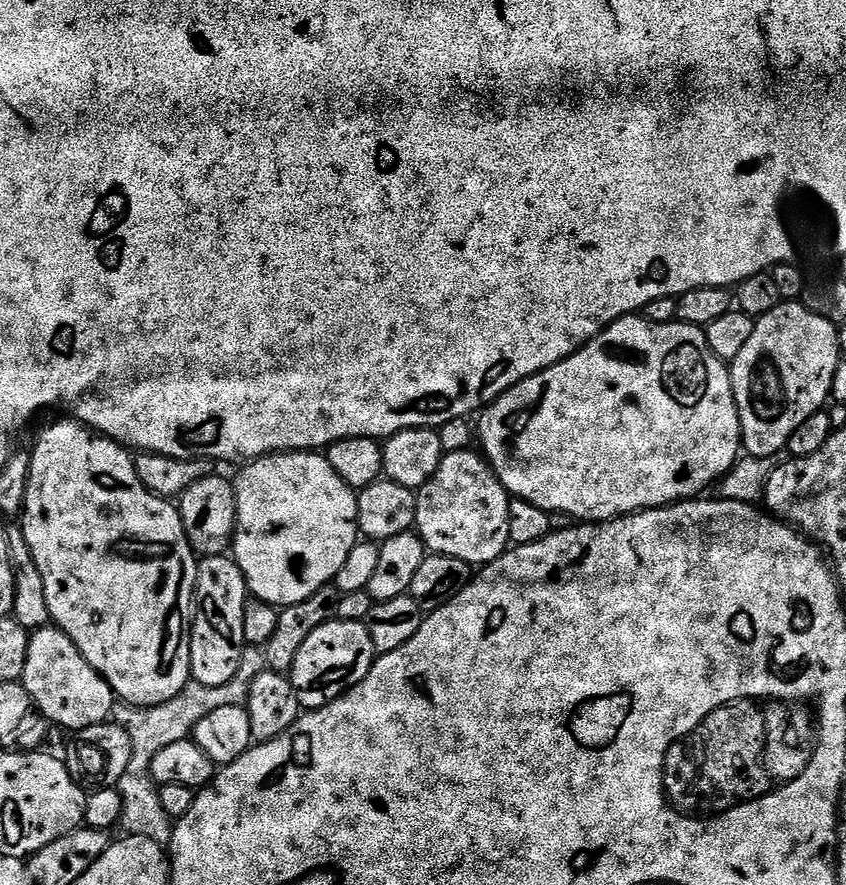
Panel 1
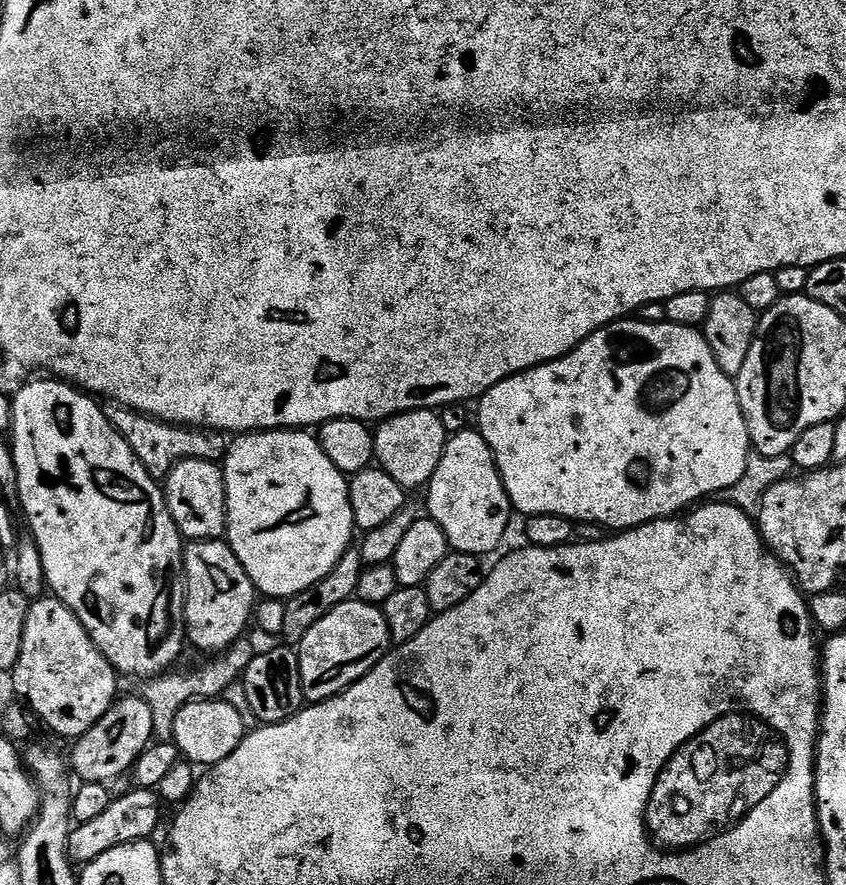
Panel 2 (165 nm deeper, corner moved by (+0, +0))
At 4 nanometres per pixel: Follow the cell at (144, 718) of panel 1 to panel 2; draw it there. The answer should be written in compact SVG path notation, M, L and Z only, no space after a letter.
M241 638L223 655L213 659L216 660L213 664L206 664L197 672L173 671L171 674L151 678L126 676L119 681L118 688L123 695L142 698L142 702L150 706L150 714L153 715L154 720L152 735L157 741L168 742L172 740L172 727L174 718L178 718L178 710L182 710L182 706L193 704L196 700L214 700L223 697L224 691L235 680L237 683L243 677L244 672L250 666L253 655L254 647L252 648L251 642L248 641L248 638Z

